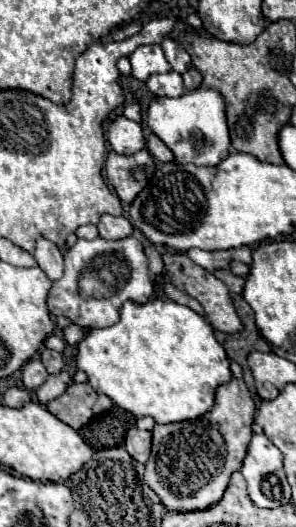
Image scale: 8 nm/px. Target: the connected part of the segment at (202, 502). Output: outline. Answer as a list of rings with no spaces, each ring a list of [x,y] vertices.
[[[232,377],[216,389],[214,407],[194,419],[152,429],[152,455],[146,463],[144,481],[160,495],[170,511],[194,511],[212,507],[228,487],[230,475],[242,467],[248,443],[252,439],[254,399],[242,379]]]

